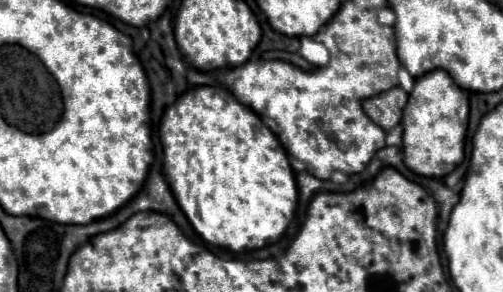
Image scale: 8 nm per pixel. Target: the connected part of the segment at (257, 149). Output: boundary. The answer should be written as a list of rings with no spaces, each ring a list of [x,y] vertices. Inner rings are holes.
[[[191,87],[185,91],[163,115],[161,143],[165,153],[165,179],[181,211],[203,241],[231,251],[261,249],[275,243],[293,221],[297,209],[297,183],[287,151],[261,117],[223,87]]]

